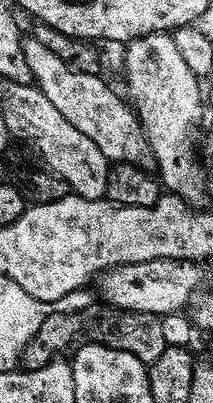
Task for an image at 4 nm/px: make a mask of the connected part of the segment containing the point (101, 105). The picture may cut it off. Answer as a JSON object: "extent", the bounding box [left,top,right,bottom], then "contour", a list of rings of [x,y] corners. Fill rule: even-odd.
{"extent":[22,34,151,166],"contour":[[[33,34],[23,39],[22,49],[24,58],[28,62],[31,81],[44,94],[44,98],[48,98],[48,102],[52,102],[52,106],[56,106],[56,110],[60,110],[60,114],[64,114],[64,118],[68,118],[68,122],[72,122],[72,126],[80,130],[80,134],[92,138],[92,142],[100,146],[100,154],[104,154],[106,160],[114,164],[142,166],[151,159],[146,135],[142,133],[142,128],[138,125],[134,109],[121,95],[118,97],[102,81],[101,75],[93,76],[65,64],[60,58],[56,58],[56,54],[52,54],[52,50],[48,50],[41,44]]]}

